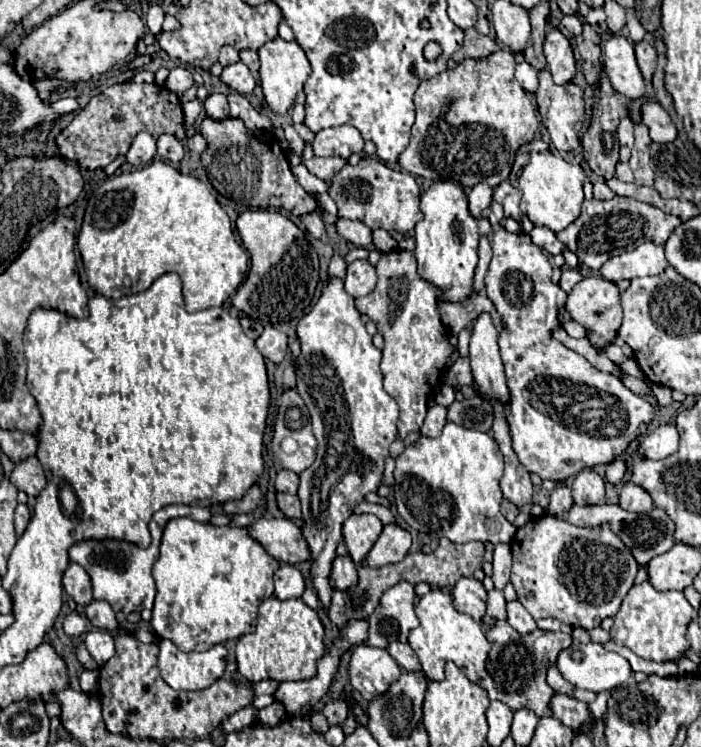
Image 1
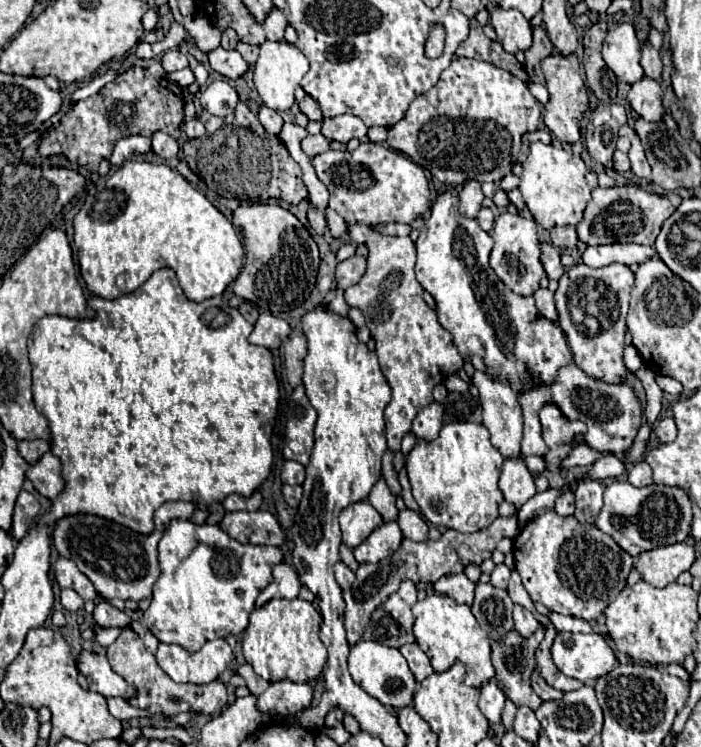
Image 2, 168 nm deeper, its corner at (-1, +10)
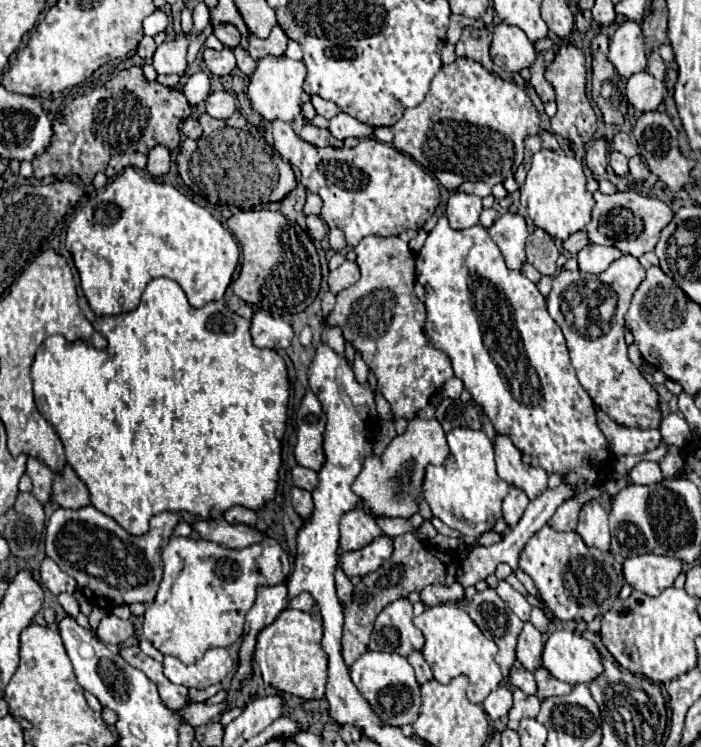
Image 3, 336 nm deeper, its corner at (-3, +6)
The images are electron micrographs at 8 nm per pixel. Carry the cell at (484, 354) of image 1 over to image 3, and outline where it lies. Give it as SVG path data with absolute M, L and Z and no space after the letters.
M496 435L494 457L498 475L506 483L520 487L530 499L536 499L548 487L548 473L538 467L528 467L522 461L522 451L508 435Z

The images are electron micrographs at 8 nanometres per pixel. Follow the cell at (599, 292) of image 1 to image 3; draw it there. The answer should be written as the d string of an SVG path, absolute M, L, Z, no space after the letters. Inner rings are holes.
M632 255L616 259L600 275L562 271L554 277L554 285L548 295L548 311L566 337L576 377L592 401L620 425L656 429L662 421L662 415L658 411L658 395L654 387L642 377L642 373L630 363L624 343L624 315L634 291L644 279L644 273L646 271ZM570 287L600 287L600 291L586 293L586 297L570 303ZM578 309L584 309L584 315L578 315Z

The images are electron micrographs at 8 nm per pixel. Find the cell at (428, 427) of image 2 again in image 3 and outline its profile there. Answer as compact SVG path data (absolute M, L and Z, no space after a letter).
M412 419L408 423L408 429L404 435L396 437L396 449L398 455L404 461L394 461L394 439L382 453L382 457L368 457L364 461L364 467L356 481L352 483L352 491L362 497L362 501L370 507L372 515L384 515L384 517L404 517L408 519L418 511L416 497L422 495L422 479L426 465L444 463L448 457L448 445L446 445L446 433L442 425L436 419Z

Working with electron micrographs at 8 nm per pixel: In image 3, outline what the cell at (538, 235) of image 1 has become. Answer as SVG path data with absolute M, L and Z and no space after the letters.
M578 231L578 233L572 233L568 239L564 239L562 241L562 245L564 245L564 249L568 251L568 253L572 253L572 255L576 255L582 247L586 247L588 245L588 237L586 237L586 231Z

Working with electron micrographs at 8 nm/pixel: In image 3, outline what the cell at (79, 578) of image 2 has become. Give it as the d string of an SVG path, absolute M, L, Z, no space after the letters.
M46 557L46 559L42 561L40 577L42 577L42 581L46 583L46 587L48 587L54 595L58 595L58 593L62 593L62 591L66 591L66 593L78 591L78 583L76 583L68 573L64 573L50 557Z

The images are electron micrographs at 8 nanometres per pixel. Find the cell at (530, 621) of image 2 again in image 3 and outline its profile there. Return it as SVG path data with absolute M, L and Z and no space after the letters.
M526 621L526 623L524 623L524 629L522 629L520 637L518 637L516 659L518 659L526 669L534 671L534 669L540 665L542 649L544 649L544 641L542 641L540 631L538 631L530 621Z

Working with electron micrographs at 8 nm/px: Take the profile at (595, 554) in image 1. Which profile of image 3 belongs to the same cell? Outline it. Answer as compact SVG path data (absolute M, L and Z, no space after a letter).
M544 525L528 539L518 565L530 575L538 589L538 597L560 621L584 619L590 623L602 617L614 605L624 585L620 559L596 547L588 547L576 531L556 531L550 525Z

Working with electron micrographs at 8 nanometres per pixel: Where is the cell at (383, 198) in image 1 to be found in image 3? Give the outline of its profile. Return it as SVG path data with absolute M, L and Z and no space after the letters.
M272 121L272 137L274 137L274 149L290 161L290 165L298 171L302 185L318 193L324 201L320 217L328 223L328 227L340 227L346 235L346 243L356 247L362 237L366 235L400 235L406 229L420 229L426 219L436 211L440 203L440 189L436 179L424 171L410 155L404 155L396 151L394 147L388 147L386 143L380 143L376 139L360 139L360 143L352 149L336 149L336 147L324 147L318 149L314 145L308 145L302 141L288 123L284 121Z

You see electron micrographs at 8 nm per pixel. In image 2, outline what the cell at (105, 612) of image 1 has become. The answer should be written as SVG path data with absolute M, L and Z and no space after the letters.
M102 601L102 603L96 605L96 609L94 609L94 621L96 621L100 627L126 627L126 625L130 623L130 617L128 617L124 611L112 607L110 603Z

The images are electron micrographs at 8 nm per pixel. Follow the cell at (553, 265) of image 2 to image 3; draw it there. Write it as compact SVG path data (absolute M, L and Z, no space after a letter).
M534 229L528 237L528 245L526 245L526 257L528 263L532 263L542 275L554 275L556 273L556 259L558 259L558 249L554 239L542 231L542 229Z

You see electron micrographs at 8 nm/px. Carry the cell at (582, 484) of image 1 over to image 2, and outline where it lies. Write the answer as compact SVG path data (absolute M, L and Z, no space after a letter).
M584 481L576 489L576 513L574 517L582 525L594 525L602 509L604 485L600 481Z

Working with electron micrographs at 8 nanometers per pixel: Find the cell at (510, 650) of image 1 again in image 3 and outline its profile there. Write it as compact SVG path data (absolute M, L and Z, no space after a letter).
M520 689L512 691L514 695L514 705L508 713L508 727L518 729L518 723L522 717L536 717L540 711L540 699L534 695L526 695Z

